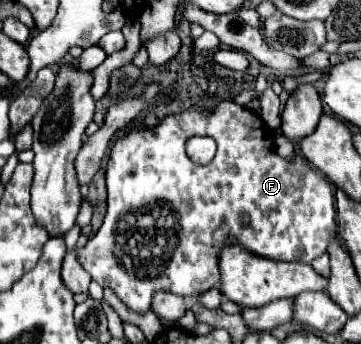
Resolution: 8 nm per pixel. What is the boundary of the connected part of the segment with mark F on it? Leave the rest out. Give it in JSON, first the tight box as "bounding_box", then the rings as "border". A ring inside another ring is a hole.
{"bounding_box":[80,99,338,315],"border":[[[230,99],[220,101],[214,109],[204,109],[204,107],[188,107],[180,113],[174,115],[166,115],[158,127],[154,129],[130,129],[124,131],[112,145],[110,149],[110,157],[106,161],[106,189],[108,189],[108,211],[104,217],[102,227],[98,229],[98,233],[94,237],[90,237],[90,241],[86,243],[86,247],[80,251],[80,263],[82,267],[92,275],[94,281],[98,281],[102,287],[112,289],[120,301],[134,313],[144,315],[146,311],[150,311],[150,303],[156,291],[170,291],[170,293],[178,293],[182,297],[198,297],[200,293],[212,289],[218,285],[220,273],[218,273],[218,251],[224,245],[230,243],[242,243],[242,247],[268,257],[268,259],[278,259],[278,261],[304,261],[304,263],[312,263],[314,257],[320,257],[322,253],[326,253],[328,245],[332,239],[338,237],[336,233],[336,211],[334,211],[334,197],[332,197],[332,187],[328,183],[328,179],[316,169],[312,167],[306,159],[294,155],[290,159],[280,157],[274,149],[274,139],[272,139],[272,129],[250,109],[236,105]],[[192,135],[208,135],[214,137],[214,141],[218,143],[218,151],[216,157],[206,165],[206,167],[198,167],[190,161],[190,157],[186,155],[186,141]]]}

